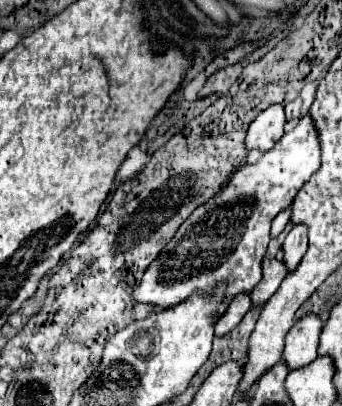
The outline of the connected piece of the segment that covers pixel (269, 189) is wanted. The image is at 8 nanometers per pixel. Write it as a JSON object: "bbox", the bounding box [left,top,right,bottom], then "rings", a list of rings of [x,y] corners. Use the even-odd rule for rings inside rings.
{"bbox":[133,115,321,315],"rings":[[[303,115],[293,131],[283,135],[277,145],[267,151],[257,163],[243,165],[225,189],[207,205],[201,205],[175,233],[173,241],[165,245],[159,259],[149,265],[139,287],[133,293],[137,303],[153,303],[157,307],[173,307],[193,291],[209,293],[217,281],[227,281],[225,305],[219,315],[227,311],[229,301],[241,293],[251,291],[261,281],[261,261],[269,245],[269,229],[273,217],[291,205],[295,193],[309,181],[321,165],[321,143],[311,115]]]}

